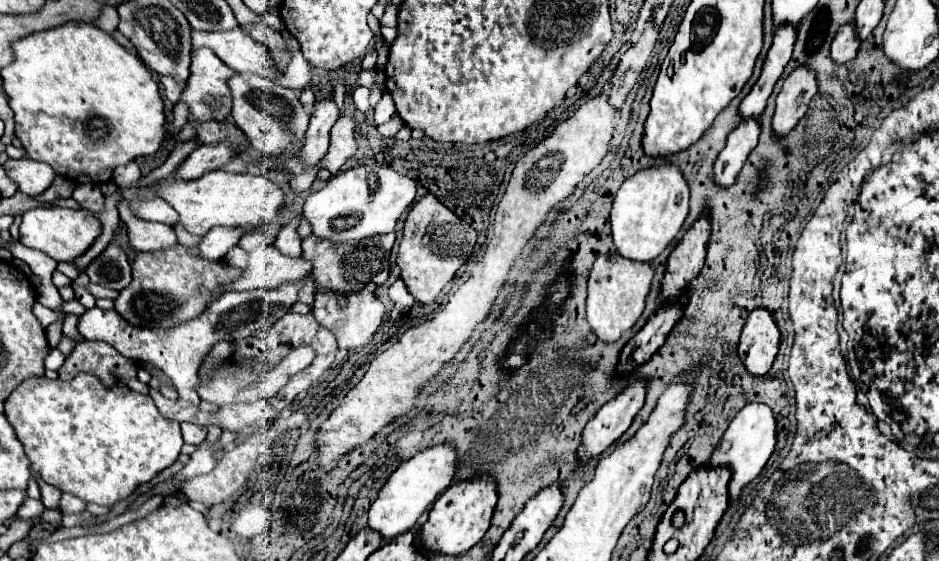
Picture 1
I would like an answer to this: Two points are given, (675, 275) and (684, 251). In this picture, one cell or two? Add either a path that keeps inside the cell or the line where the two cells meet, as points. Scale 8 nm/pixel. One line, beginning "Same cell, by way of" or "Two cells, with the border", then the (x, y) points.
Same cell, by way of (676, 276)

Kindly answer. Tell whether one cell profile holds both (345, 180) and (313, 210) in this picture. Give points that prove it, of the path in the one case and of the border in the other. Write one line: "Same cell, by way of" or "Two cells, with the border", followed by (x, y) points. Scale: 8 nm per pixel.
Same cell, by way of (327, 197)

